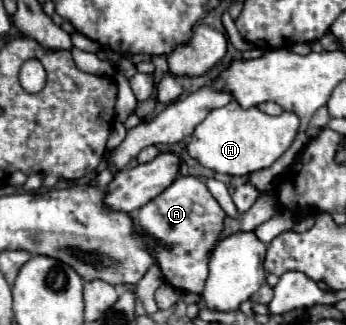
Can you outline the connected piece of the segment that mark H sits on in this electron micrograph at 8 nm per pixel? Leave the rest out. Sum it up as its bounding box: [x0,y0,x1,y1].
[188,101,300,175]

